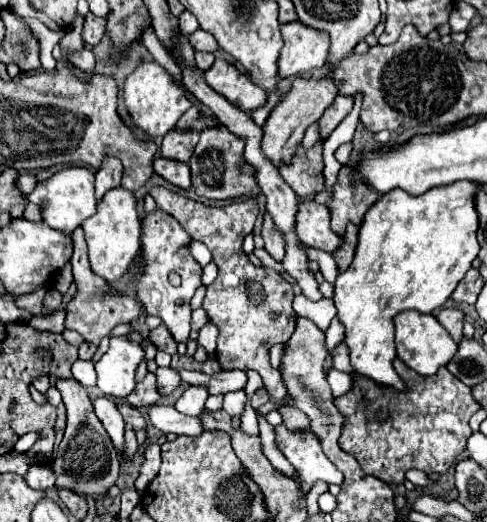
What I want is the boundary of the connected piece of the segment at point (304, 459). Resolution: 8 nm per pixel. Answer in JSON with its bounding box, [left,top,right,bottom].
[274,424,342,498]

